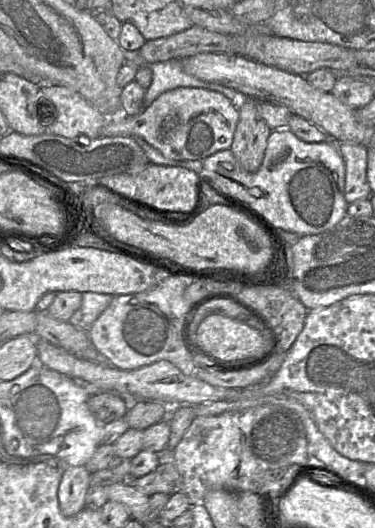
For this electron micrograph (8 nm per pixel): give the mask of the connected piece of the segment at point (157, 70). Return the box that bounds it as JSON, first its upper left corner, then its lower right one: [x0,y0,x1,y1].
[142,59,241,112]

